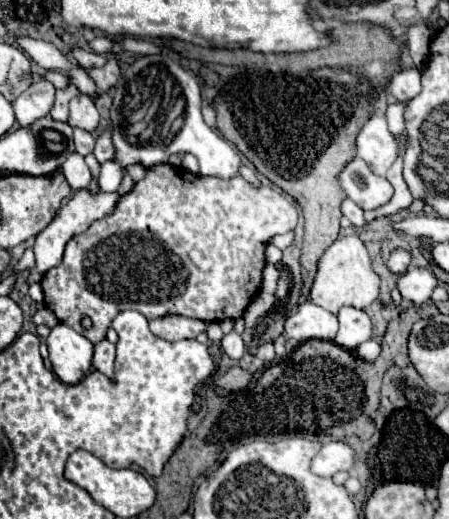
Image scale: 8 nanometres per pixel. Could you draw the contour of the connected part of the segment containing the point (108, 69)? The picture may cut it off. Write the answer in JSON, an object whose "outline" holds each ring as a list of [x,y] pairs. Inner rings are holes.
{"outline":[[[109,58],[107,64],[101,66],[101,68],[89,68],[87,74],[89,76],[99,76],[99,92],[101,94],[105,94],[109,88],[113,88],[117,84],[119,76],[121,76],[119,64],[117,64],[115,58]]]}

